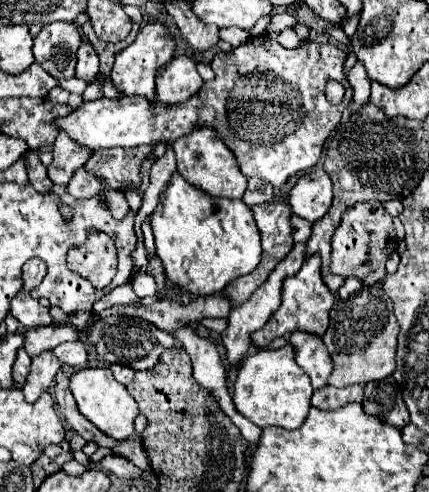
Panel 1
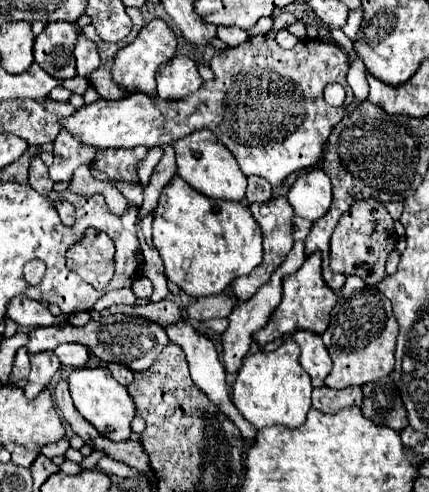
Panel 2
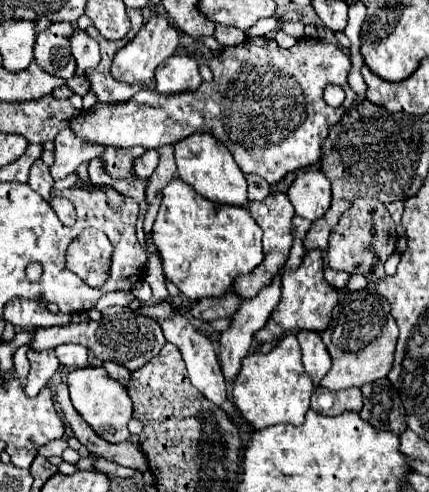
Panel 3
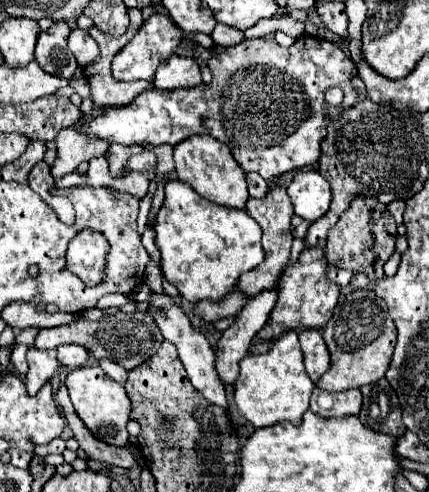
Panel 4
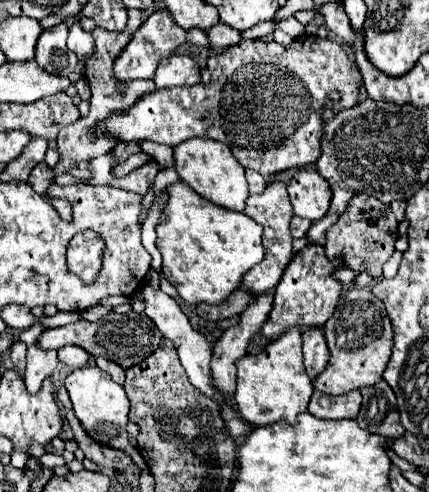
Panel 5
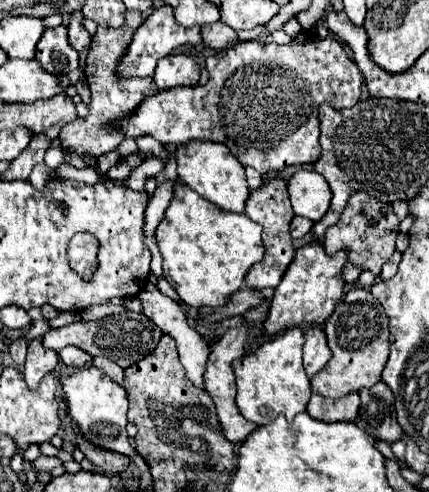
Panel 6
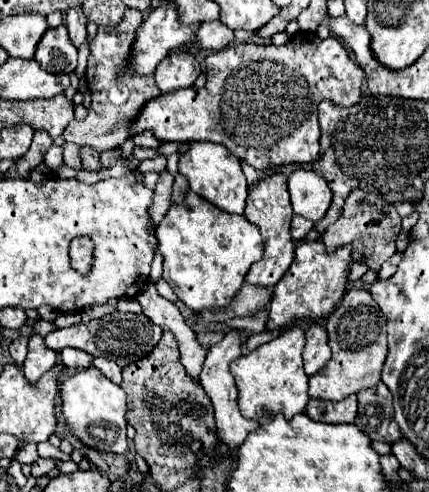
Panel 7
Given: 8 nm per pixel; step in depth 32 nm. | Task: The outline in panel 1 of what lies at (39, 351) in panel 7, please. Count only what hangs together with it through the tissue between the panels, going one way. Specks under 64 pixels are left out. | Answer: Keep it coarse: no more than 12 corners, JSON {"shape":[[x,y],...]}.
{"shape":[[52,352],[32,358],[22,386],[28,402],[50,392],[60,362]]}

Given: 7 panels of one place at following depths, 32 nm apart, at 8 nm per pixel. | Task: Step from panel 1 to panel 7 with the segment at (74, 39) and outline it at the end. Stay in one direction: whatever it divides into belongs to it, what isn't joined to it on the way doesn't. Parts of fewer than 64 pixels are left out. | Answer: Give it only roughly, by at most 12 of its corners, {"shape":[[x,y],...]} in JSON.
{"shape":[[66,26],[48,28],[34,60],[50,74],[76,70]]}

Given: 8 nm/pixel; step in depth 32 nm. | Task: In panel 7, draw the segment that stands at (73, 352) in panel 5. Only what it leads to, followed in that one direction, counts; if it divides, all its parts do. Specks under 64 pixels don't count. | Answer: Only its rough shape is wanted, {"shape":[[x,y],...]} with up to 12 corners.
{"shape":[[64,348],[60,358],[68,368],[92,366],[92,356],[78,348]]}

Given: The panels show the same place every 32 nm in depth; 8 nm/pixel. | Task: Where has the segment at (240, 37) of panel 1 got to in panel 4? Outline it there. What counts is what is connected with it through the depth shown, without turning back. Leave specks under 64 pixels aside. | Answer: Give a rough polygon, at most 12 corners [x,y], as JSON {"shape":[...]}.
{"shape":[[216,24],[210,34],[218,46],[236,46],[244,40],[238,28]]}

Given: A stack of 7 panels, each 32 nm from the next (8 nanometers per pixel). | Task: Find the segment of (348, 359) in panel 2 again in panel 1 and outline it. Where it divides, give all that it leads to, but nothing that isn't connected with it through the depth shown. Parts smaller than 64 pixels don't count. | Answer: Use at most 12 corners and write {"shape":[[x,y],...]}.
{"shape":[[362,286],[330,310],[332,386],[396,370],[392,300]]}

